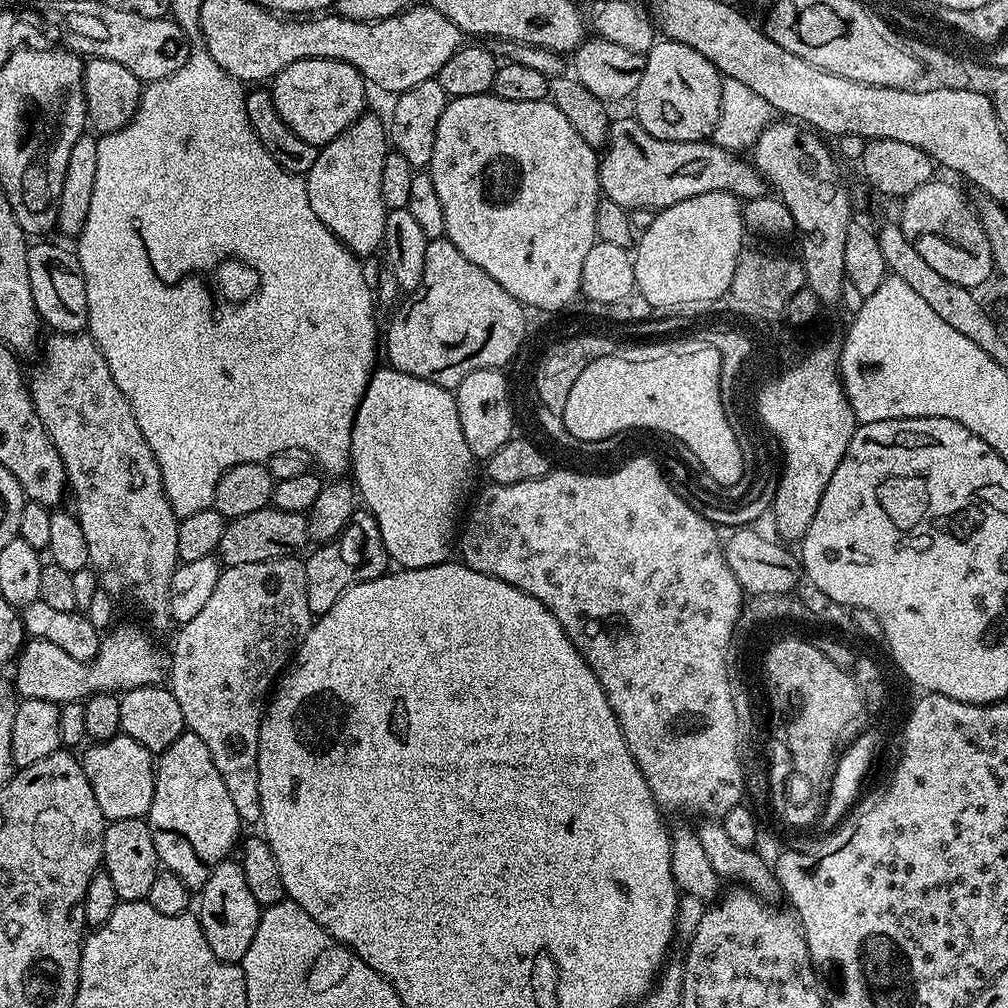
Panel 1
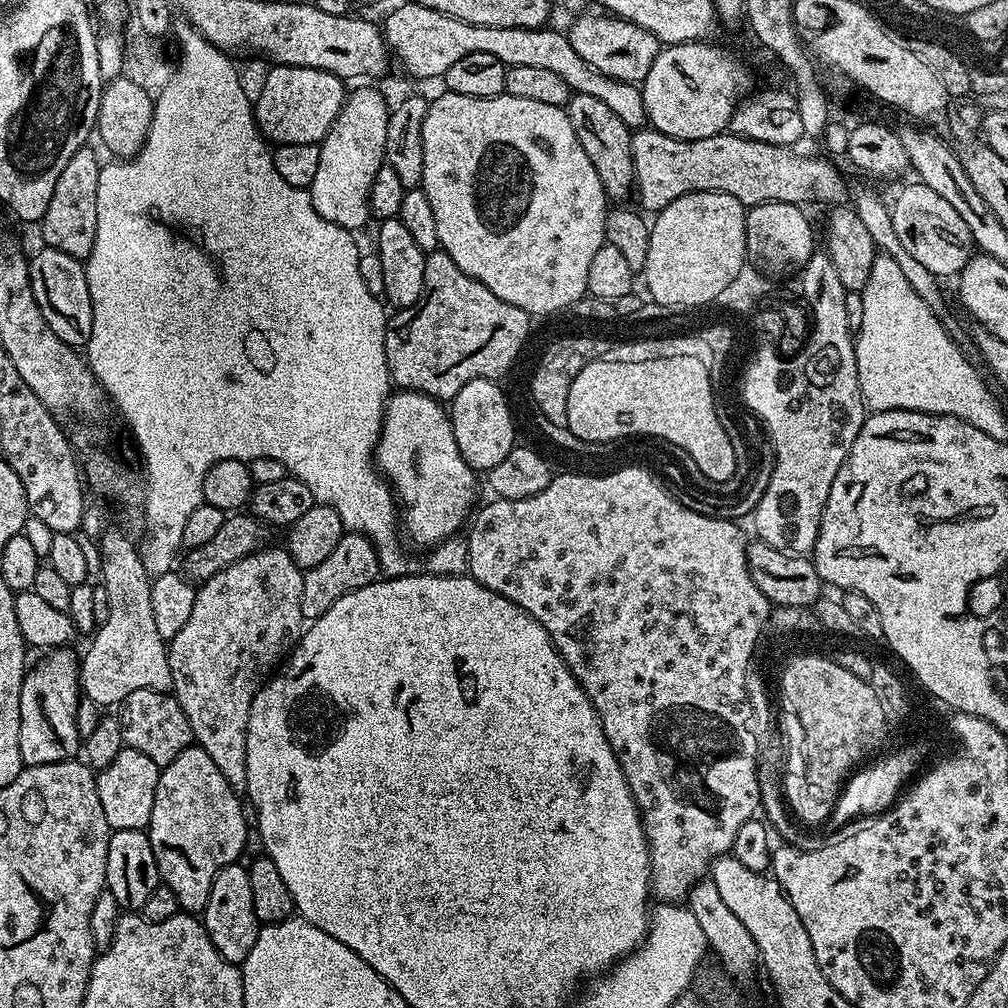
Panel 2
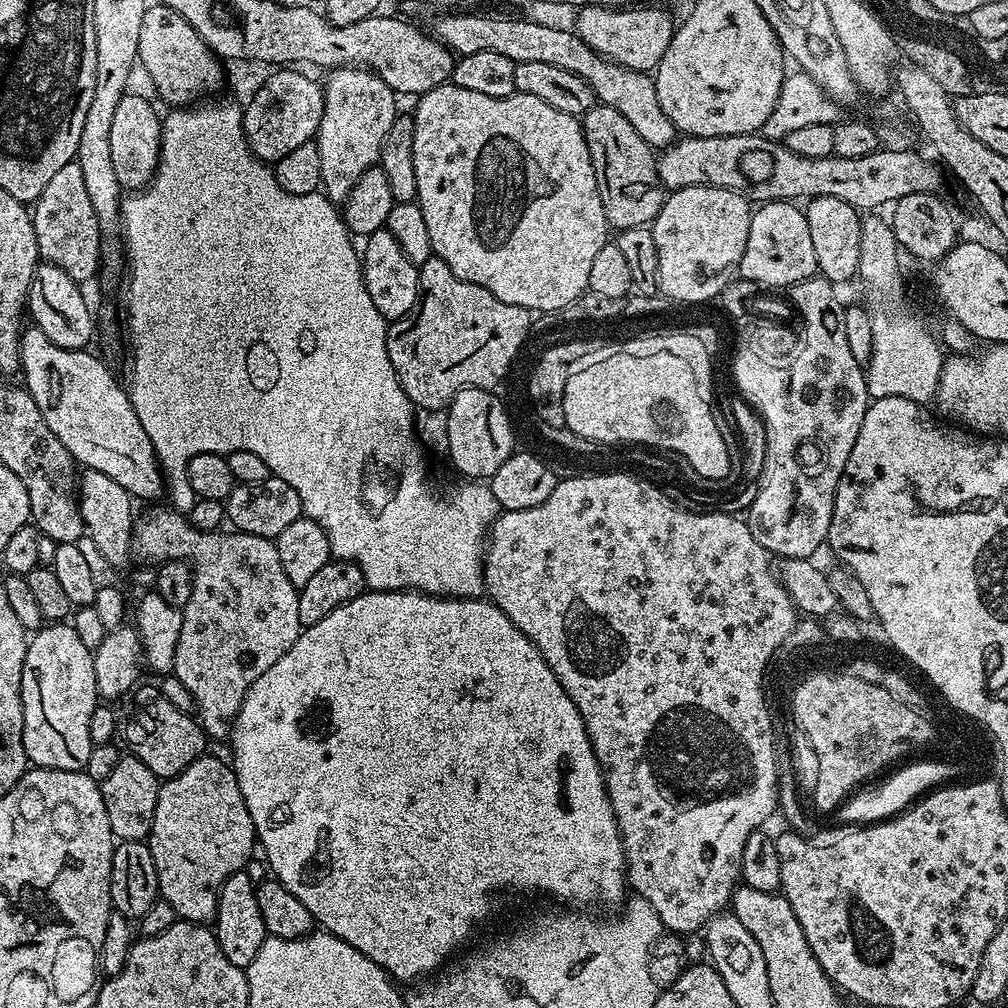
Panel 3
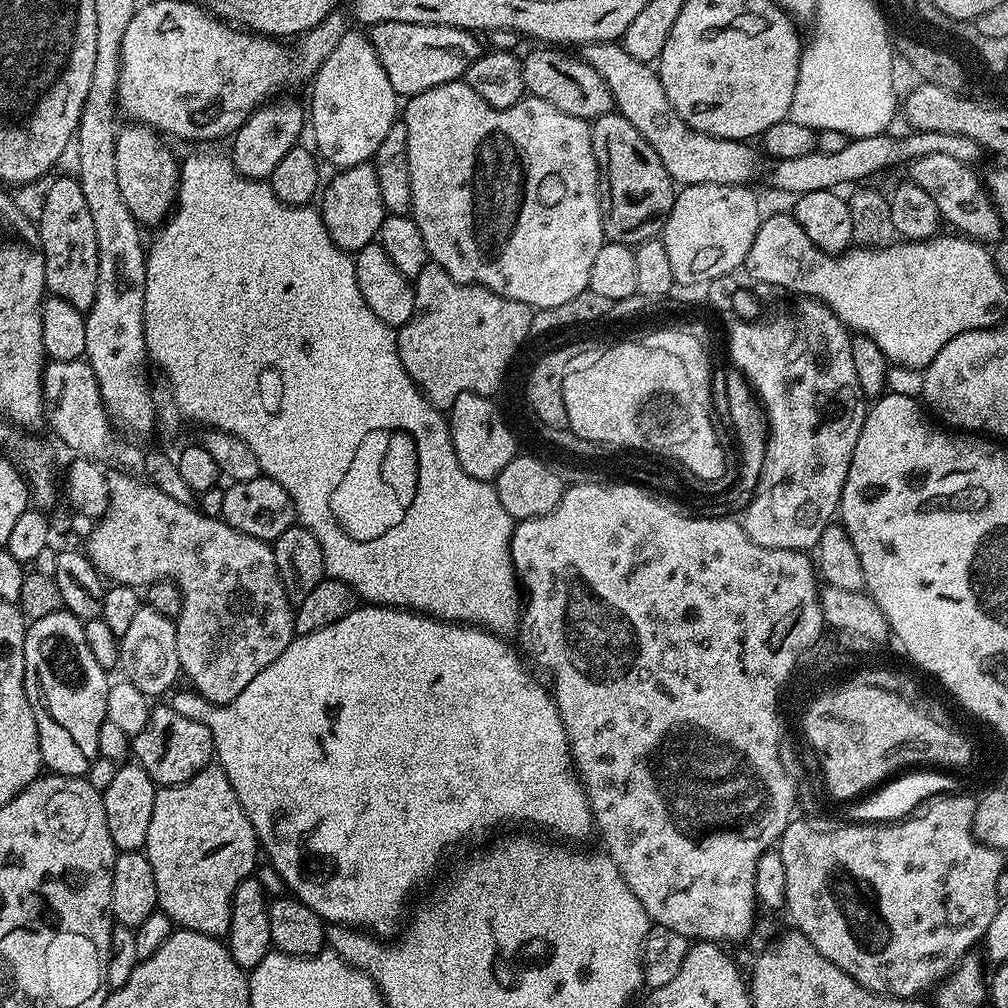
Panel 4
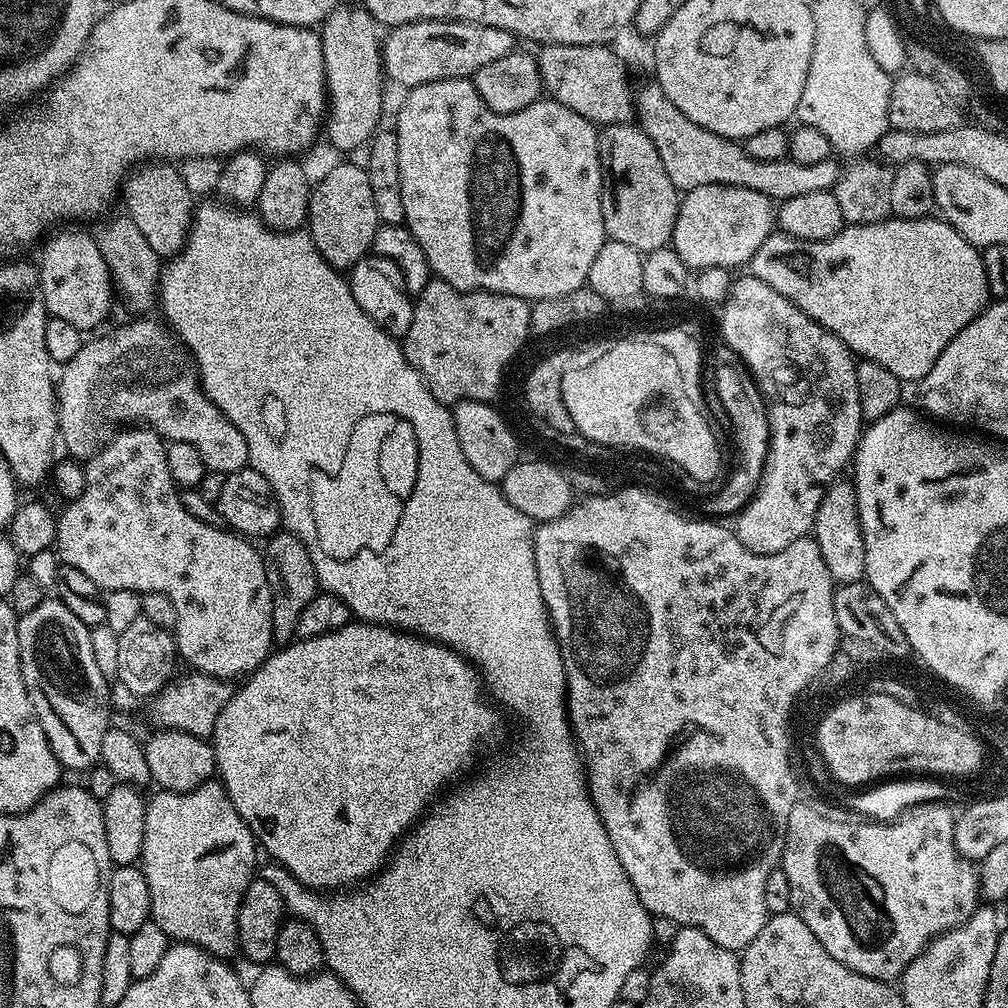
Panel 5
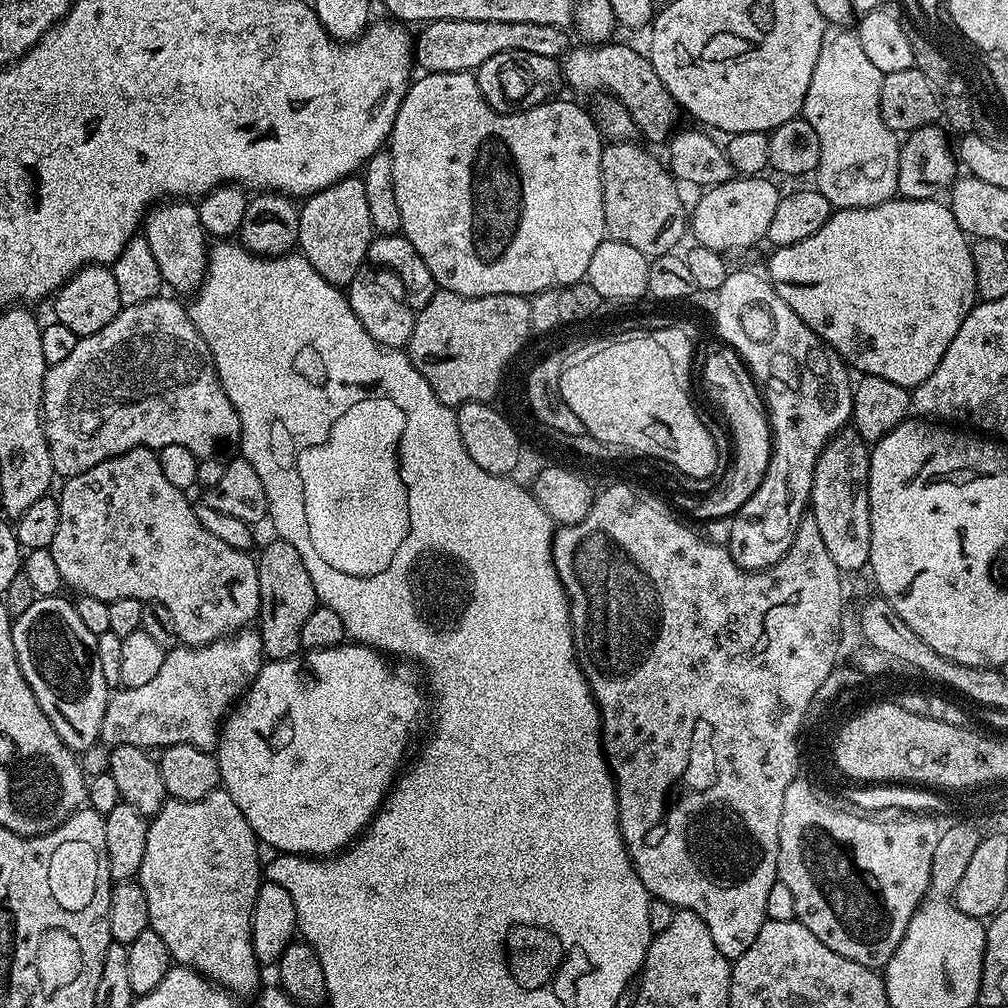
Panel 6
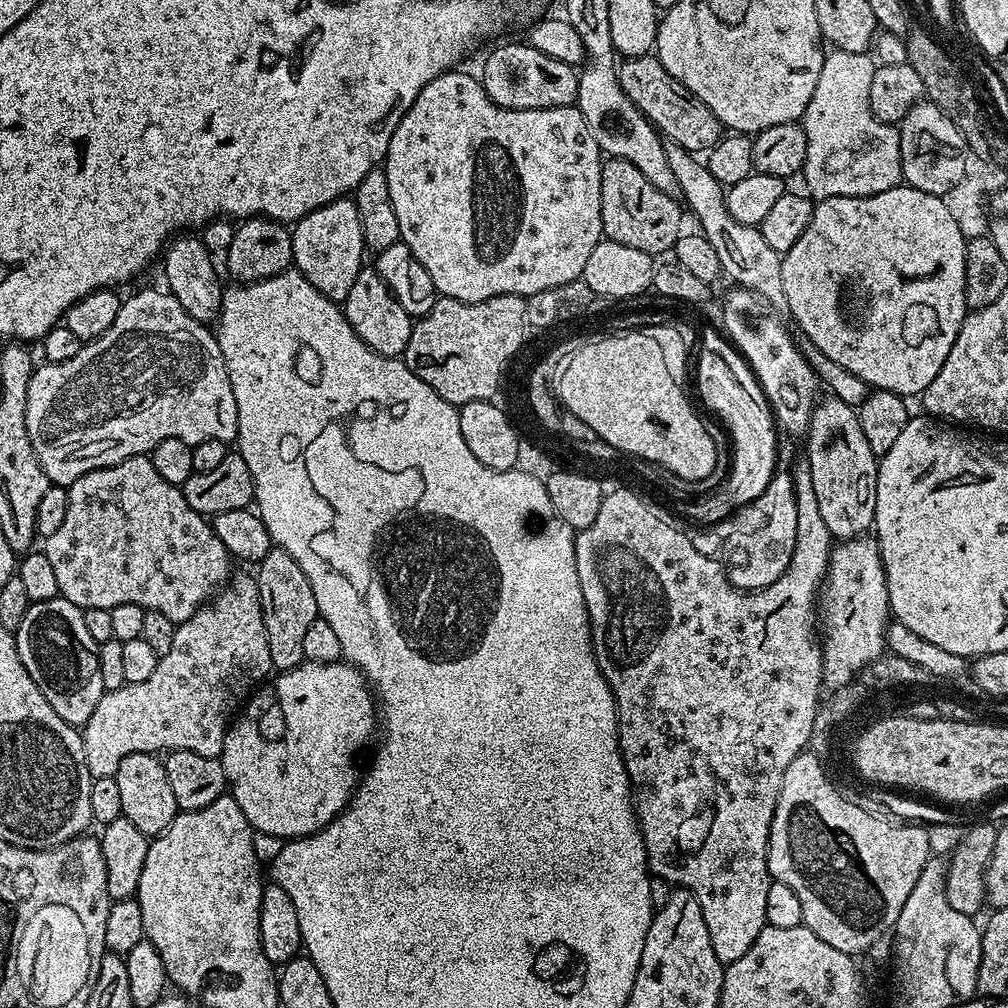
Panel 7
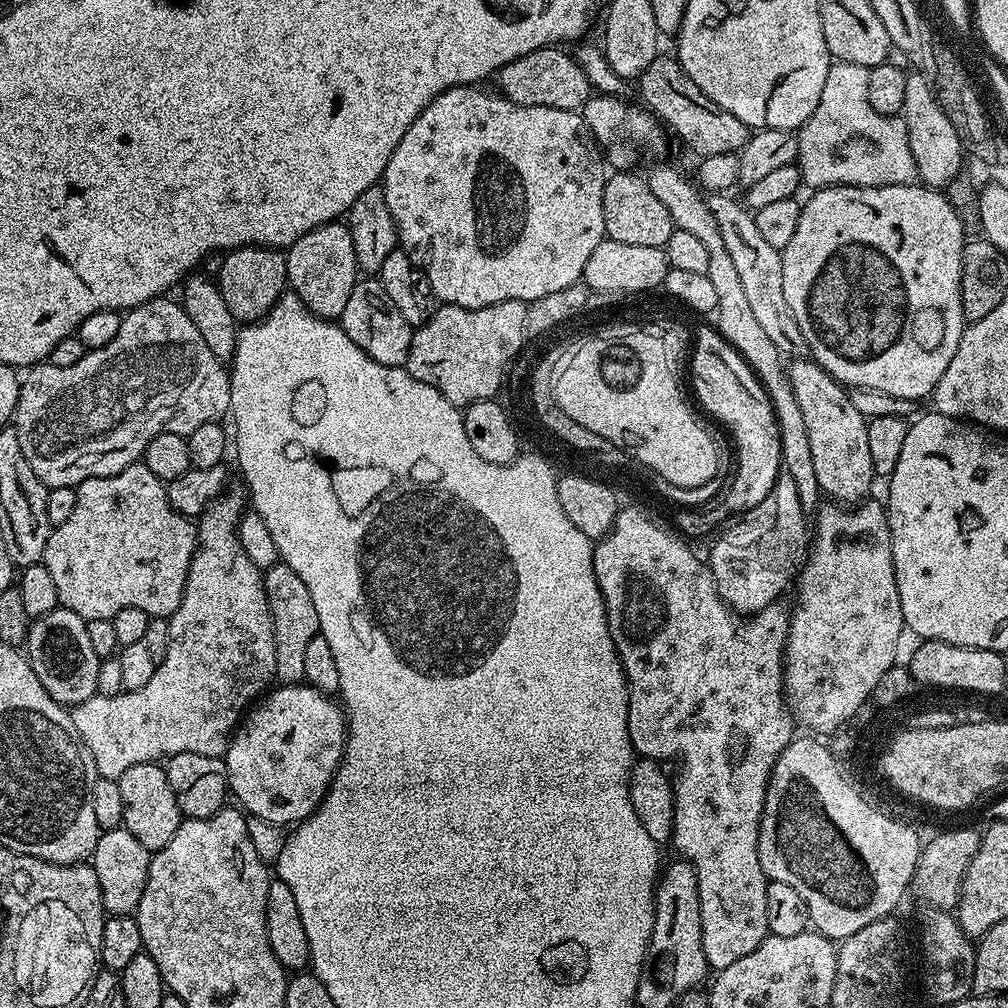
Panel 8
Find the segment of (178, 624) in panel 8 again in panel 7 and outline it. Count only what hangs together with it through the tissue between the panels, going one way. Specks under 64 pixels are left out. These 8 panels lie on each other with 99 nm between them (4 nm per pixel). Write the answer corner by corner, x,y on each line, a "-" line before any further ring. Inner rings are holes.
233,575
230,583
221,587
204,607
199,608
186,622
176,625
170,650
157,659
154,674
150,674
146,682
125,683
113,692
105,691
94,714
90,714
88,721
82,725
86,766
90,774
93,778
115,776
118,762
139,752
193,752
219,757
230,727
228,716
235,717
241,711
254,689
263,685
269,679
268,672
272,671
270,646
266,642
266,622
256,581
251,575

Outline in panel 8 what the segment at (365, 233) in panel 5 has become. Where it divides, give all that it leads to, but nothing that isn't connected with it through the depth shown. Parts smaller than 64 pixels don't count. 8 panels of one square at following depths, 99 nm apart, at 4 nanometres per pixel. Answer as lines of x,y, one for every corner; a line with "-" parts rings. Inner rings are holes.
344,222
319,224
314,230
302,234
286,250
288,288
321,320
339,321
342,310
350,298
358,279
354,238
351,227

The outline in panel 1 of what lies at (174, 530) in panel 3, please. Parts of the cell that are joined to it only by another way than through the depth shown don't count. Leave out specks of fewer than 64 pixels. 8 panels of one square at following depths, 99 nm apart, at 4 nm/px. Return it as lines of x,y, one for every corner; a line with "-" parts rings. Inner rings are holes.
296,556
225,567
198,618
179,625
176,645
172,652
170,648
170,687
174,698
178,698
178,706
182,706
185,729
206,742
206,750
210,750
210,758
214,758
214,766
218,766
218,774
222,774
222,782
234,802
234,810
238,810
245,825
259,825
262,818
256,763
266,701
314,623
310,602
306,602
307,589
304,560

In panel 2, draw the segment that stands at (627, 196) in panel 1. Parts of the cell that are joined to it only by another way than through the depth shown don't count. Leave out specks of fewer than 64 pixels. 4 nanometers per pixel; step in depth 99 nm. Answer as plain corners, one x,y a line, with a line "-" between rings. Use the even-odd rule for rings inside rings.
644,126
632,134
634,196
640,199
639,207
648,214
659,212
688,192
725,192
746,206
774,202
808,206
811,200
821,200
827,206
843,205
850,191
843,174
831,164
833,161
799,156
794,149
735,134
679,140

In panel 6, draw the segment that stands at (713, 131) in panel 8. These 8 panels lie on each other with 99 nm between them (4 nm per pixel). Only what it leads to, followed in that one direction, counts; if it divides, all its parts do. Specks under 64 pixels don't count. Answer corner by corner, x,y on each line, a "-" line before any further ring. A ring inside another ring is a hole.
609,42
599,46
579,46
567,53
562,60
562,80
576,92
595,93
601,84
607,95
614,97
634,118
636,131
649,145
663,145
673,135
678,105
676,99
662,86
662,78
654,70
651,60
643,51
628,44

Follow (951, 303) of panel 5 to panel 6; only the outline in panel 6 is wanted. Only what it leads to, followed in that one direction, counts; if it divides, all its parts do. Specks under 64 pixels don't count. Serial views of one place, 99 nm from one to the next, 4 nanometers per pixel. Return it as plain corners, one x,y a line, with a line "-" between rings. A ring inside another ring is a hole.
893,198
873,208
841,208
833,211
822,226
822,230
810,234
810,238
802,238
802,242
794,242
790,246
773,251
771,253
773,256
768,260
768,272
766,271
767,279
773,290
782,298
782,302
786,302
786,306
790,306
790,310
794,310
794,314
798,314
798,318
802,318
802,322
806,322
806,326
814,330
814,334
821,336
845,364
855,371
857,368
857,373
886,378
886,382
894,382
909,390
926,382
926,378
934,374
938,362
942,362
942,354
946,354
954,334
958,334
958,326
962,326
969,310
976,307
978,303
969,237
958,226
951,207
947,203
940,203
939,199

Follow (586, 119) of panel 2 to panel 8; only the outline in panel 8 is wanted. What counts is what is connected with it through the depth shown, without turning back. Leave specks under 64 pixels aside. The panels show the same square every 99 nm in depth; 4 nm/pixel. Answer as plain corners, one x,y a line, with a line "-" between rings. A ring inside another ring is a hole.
612,172
609,175
606,186
604,187
604,234
607,239
613,240
614,242
627,242
630,246
654,246
655,248
664,248
667,240
671,236
673,230
672,219
670,213
666,211
666,206
662,206
662,202
658,202
658,198
650,190
647,179
643,175
635,176
632,172

